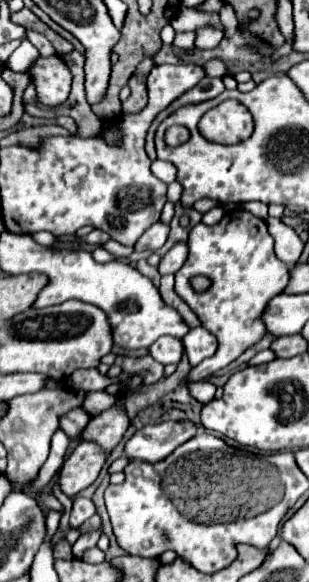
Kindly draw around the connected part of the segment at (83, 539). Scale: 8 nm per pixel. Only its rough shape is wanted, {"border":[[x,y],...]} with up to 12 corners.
{"border":[[102,530],[82,534],[74,544],[74,556],[82,558],[86,548],[96,546]]}

